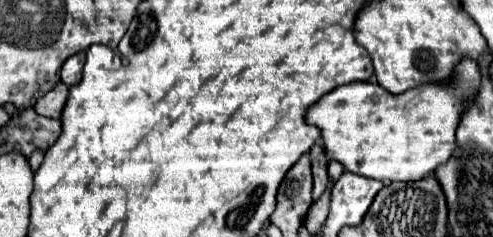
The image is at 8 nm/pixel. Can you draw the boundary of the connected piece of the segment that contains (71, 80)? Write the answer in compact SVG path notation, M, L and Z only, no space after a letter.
M77 52L75 56L67 58L63 68L61 68L61 80L67 86L77 84L81 80L81 74L83 74L83 64L85 64L85 52Z

